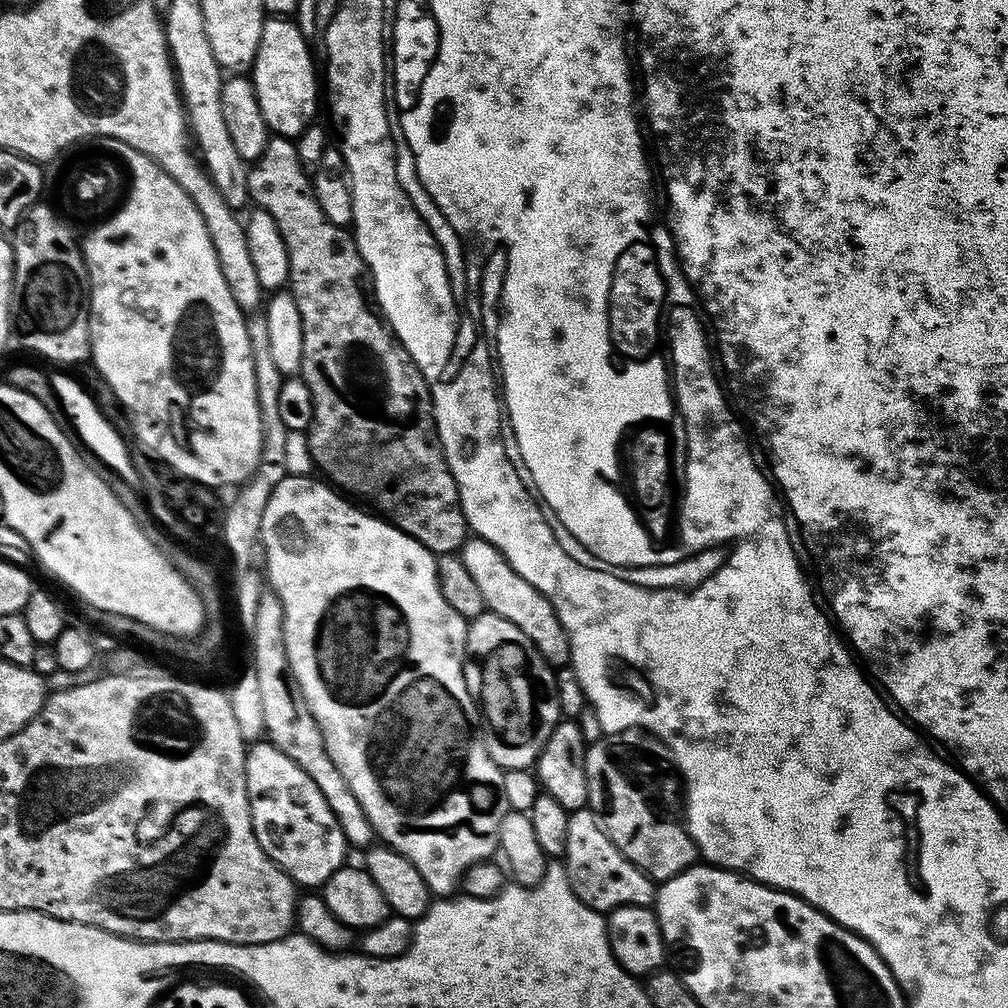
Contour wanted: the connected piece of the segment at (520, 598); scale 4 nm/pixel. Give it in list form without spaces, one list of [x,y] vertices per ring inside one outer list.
[[[515,574],[507,575],[500,576],[497,580],[484,578],[479,581],[481,592],[487,600],[487,607],[496,615],[505,616],[507,620],[514,622],[514,626],[518,626],[518,630],[522,630],[522,634],[526,634],[526,638],[534,642],[534,646],[549,664],[567,665],[572,659],[572,647],[568,641],[568,632],[562,626],[554,606],[548,601],[547,596],[543,596],[537,588],[530,586],[526,578]]]

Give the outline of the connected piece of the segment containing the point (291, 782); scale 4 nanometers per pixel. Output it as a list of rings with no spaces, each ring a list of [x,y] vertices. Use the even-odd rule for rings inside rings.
[[[256,742],[248,748],[246,758],[246,786],[250,802],[250,818],[254,826],[254,834],[266,850],[272,861],[285,872],[297,885],[312,890],[322,886],[338,869],[345,867],[344,855],[348,852],[348,840],[344,837],[345,825],[330,810],[326,798],[322,798],[322,790],[314,786],[310,774],[302,770],[282,750],[278,750],[271,742]]]

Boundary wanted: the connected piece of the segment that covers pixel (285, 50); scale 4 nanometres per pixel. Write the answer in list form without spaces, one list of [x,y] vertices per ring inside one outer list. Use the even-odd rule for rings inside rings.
[[[265,19],[256,61],[250,69],[250,79],[269,133],[295,138],[317,119],[318,68],[312,65],[312,52],[308,48],[311,48],[309,41],[305,40],[304,31],[295,19]]]

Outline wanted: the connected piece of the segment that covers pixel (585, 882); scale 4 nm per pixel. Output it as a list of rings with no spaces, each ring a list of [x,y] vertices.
[[[587,806],[579,808],[577,812],[569,815],[568,821],[570,826],[566,829],[566,854],[562,857],[562,863],[574,894],[587,908],[607,914],[618,906],[648,906],[655,901],[657,885],[645,872],[638,870],[638,866],[631,864],[618,850],[618,846],[614,846],[614,842],[610,842],[610,838],[600,827],[600,819],[593,814],[591,808]]]

